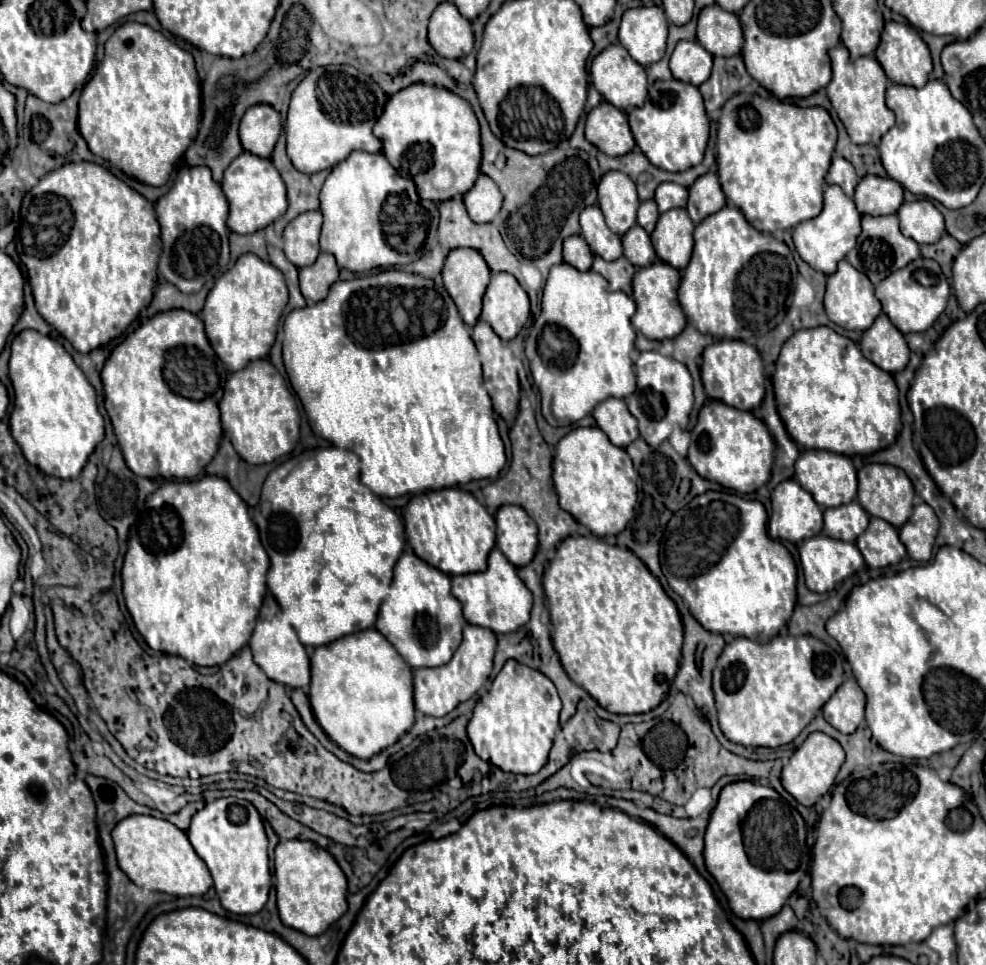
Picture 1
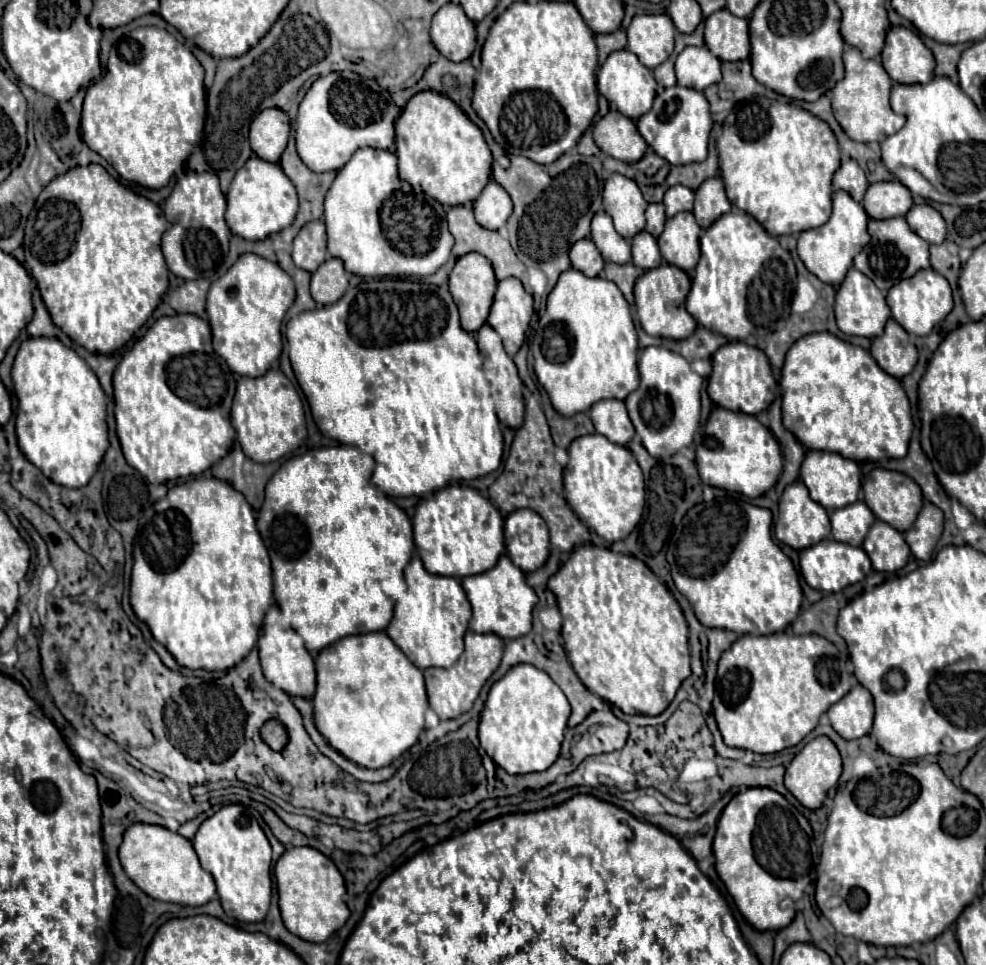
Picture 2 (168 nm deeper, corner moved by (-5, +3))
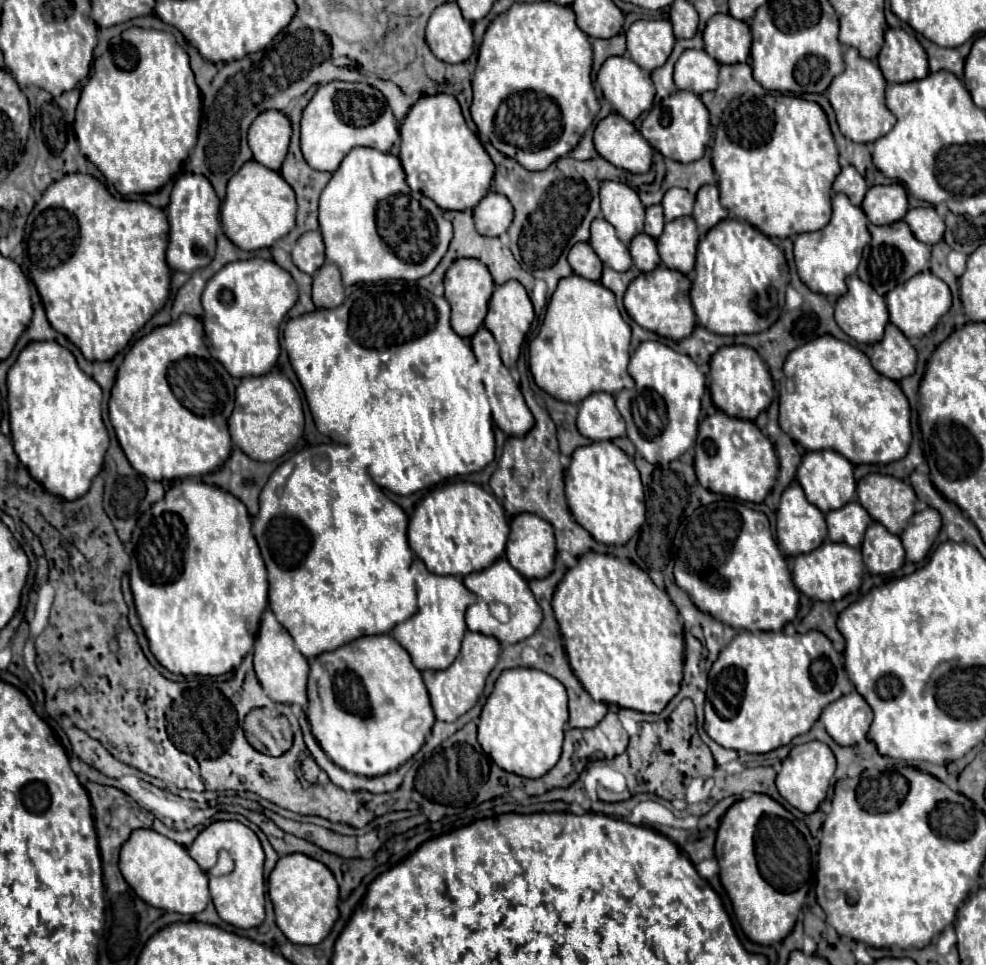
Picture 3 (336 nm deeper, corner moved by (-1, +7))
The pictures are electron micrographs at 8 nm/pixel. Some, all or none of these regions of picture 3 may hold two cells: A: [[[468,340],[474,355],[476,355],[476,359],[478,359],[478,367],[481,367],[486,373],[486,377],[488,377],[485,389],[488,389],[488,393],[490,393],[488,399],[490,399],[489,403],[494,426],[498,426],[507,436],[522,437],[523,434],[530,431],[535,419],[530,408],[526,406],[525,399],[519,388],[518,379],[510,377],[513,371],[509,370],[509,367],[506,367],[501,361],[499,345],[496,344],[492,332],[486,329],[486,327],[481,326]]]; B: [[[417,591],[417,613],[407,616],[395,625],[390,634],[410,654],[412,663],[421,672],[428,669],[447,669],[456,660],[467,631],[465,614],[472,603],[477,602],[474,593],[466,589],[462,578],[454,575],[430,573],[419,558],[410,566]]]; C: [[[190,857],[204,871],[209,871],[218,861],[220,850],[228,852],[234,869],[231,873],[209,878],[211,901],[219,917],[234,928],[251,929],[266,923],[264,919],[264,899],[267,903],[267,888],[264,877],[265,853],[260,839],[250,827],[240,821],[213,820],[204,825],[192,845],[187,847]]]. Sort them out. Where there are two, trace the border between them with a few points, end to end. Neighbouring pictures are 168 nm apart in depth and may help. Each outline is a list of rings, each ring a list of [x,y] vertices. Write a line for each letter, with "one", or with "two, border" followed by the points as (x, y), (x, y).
A: one
B: one
C: one

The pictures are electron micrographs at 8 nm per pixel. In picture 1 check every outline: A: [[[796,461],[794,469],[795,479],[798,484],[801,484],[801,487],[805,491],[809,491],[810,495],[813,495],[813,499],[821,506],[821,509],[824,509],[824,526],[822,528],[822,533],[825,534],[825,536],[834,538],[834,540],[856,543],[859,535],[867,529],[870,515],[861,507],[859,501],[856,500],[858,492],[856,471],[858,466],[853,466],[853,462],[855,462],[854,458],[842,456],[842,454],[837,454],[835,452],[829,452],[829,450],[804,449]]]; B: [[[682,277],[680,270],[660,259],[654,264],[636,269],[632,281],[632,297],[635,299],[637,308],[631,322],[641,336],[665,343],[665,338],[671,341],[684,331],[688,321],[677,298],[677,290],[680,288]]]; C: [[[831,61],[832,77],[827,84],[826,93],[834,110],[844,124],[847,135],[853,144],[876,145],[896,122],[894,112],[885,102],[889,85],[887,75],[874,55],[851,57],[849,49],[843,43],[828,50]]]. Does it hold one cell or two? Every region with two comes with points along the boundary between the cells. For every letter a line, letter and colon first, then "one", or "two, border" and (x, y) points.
A: two, border (855, 499), (839, 505), (824, 509)
B: one
C: one

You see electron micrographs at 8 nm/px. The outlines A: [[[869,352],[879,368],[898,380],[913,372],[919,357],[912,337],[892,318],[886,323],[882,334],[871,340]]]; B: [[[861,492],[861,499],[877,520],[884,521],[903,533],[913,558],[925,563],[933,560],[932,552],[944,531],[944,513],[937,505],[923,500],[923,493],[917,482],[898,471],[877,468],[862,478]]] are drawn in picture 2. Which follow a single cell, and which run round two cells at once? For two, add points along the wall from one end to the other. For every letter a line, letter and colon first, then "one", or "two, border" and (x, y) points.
A: one
B: two, border (924, 501), (913, 524), (903, 533)

